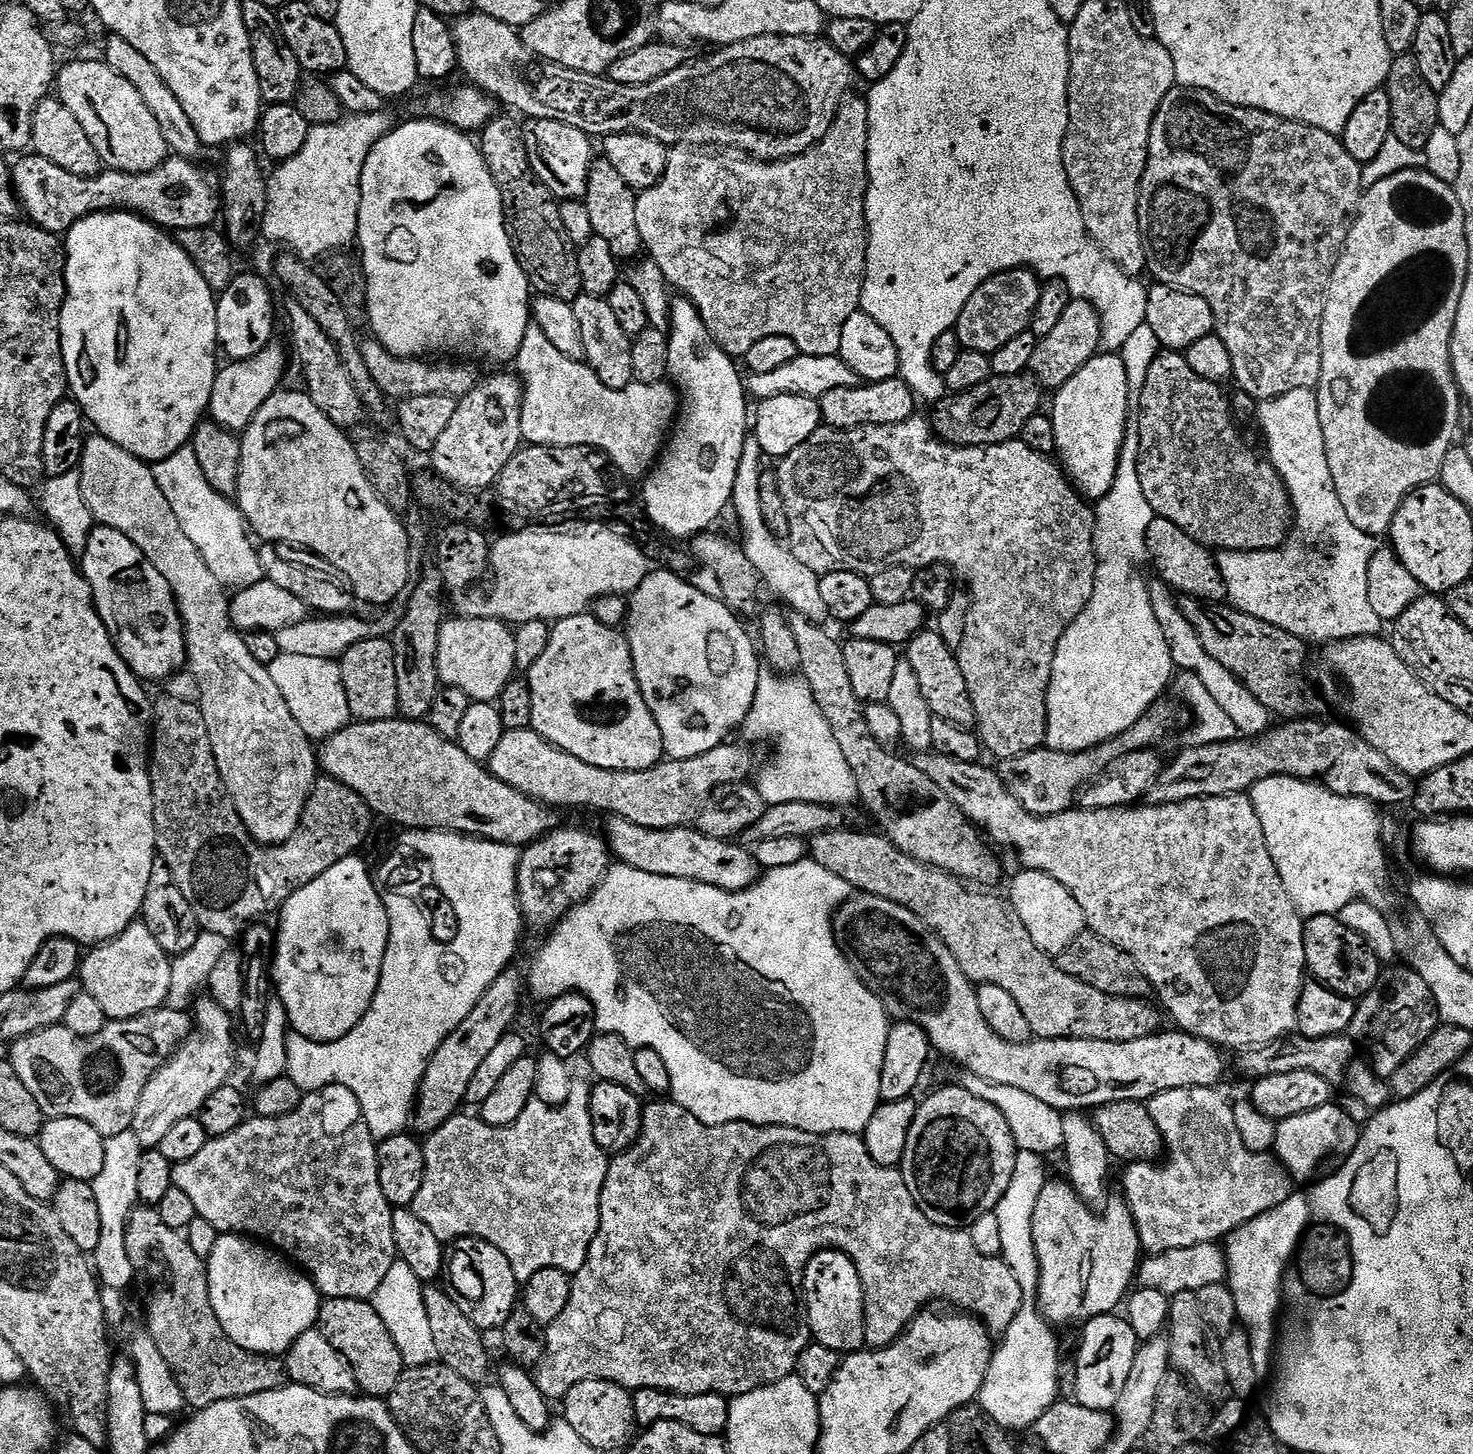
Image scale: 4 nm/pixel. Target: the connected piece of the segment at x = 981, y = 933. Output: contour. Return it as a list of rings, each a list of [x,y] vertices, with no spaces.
[[[835,828],[811,837],[811,863],[830,870],[832,876],[850,882],[850,886],[857,893],[886,898],[898,906],[906,906],[906,910],[917,916],[948,947],[950,954],[954,954],[958,966],[962,966],[962,974],[966,974],[966,978],[972,981],[973,985],[993,984],[1002,986],[1002,990],[1007,990],[1009,994],[1014,994],[1014,1002],[1018,1002],[1022,1014],[1026,1014],[1026,1022],[1033,1037],[1042,1040],[1126,1042],[1134,1038],[1155,1036],[1161,1031],[1162,1012],[1155,1003],[1152,1005],[1148,1000],[1131,1000],[1102,994],[1102,990],[1094,990],[1094,986],[1086,986],[1086,982],[1070,978],[1070,974],[1062,971],[1053,957],[1038,950],[1038,946],[1034,946],[1034,938],[1030,938],[1026,926],[1022,926],[1022,918],[1018,918],[1018,910],[1014,910],[1011,899],[1004,897],[1003,900],[992,893],[995,891],[969,886],[957,876],[951,876],[949,872],[918,862],[910,858],[910,854],[902,854],[902,850],[898,850],[898,846],[894,846],[894,842],[890,842],[883,834],[875,831],[851,832],[850,828]]]

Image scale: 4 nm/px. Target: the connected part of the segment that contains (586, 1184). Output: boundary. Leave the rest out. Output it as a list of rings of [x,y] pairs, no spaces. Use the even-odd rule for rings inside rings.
[[[573,1083],[564,1104],[552,1108],[533,1099],[510,1126],[495,1128],[475,1115],[450,1117],[437,1132],[423,1141],[426,1174],[418,1198],[410,1206],[413,1212],[445,1242],[465,1238],[485,1240],[498,1246],[514,1270],[517,1281],[529,1280],[538,1270],[557,1268],[574,1274],[582,1270],[590,1246],[600,1225],[600,1199],[606,1182],[609,1153],[594,1142],[590,1122],[591,1087]]]

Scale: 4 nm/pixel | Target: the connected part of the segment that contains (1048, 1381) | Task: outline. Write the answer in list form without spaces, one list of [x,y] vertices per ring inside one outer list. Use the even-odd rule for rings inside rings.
[[[964,1074],[961,1077],[961,1080],[958,1080],[959,1087],[970,1090],[975,1097],[982,1098],[983,1101],[990,1102],[992,1106],[1001,1110],[1003,1117],[1010,1125],[1011,1134],[1014,1135],[1018,1149],[1015,1158],[1014,1177],[1010,1180],[1006,1194],[999,1200],[995,1214],[999,1223],[999,1237],[1002,1238],[1000,1256],[1006,1262],[1006,1266],[1010,1266],[1010,1270],[1014,1270],[1014,1279],[1017,1280],[1018,1286],[1022,1286],[1024,1305],[1020,1307],[1020,1313],[1016,1315],[1014,1322],[1010,1322],[1010,1326],[1002,1334],[1001,1340],[1004,1341],[1001,1344],[999,1341],[998,1347],[992,1353],[992,1361],[986,1370],[986,1378],[982,1382],[978,1404],[998,1426],[1009,1430],[1015,1430],[1015,1428],[1031,1429],[1038,1422],[1038,1418],[1042,1418],[1042,1414],[1046,1414],[1046,1410],[1050,1410],[1050,1406],[1057,1403],[1056,1391],[1060,1388],[1060,1348],[1056,1345],[1055,1334],[1052,1333],[1055,1332],[1053,1325],[1045,1320],[1036,1298],[1040,1271],[1038,1270],[1038,1254],[1034,1250],[1033,1214],[1038,1194],[1042,1192],[1042,1186],[1048,1181],[1048,1174],[1044,1170],[1044,1162],[1040,1155],[1050,1154],[1054,1151],[1057,1153],[1063,1147],[1063,1115],[1056,1108],[1047,1106],[1046,1102],[1039,1101],[1038,1098],[1024,1090],[986,1082],[985,1079],[971,1074]]]

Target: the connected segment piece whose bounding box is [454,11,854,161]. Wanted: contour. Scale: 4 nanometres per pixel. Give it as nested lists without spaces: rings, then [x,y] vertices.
[[[473,11],[459,17],[454,31],[459,71],[464,71],[475,87],[483,89],[503,107],[505,104],[508,107],[505,109],[521,117],[566,122],[566,126],[574,126],[593,138],[612,136],[615,132],[641,132],[669,146],[715,146],[720,150],[747,154],[753,160],[785,160],[818,144],[832,129],[837,110],[851,93],[848,91],[852,88],[852,76],[854,80],[853,61],[834,50],[827,39],[811,36],[763,36],[725,44],[717,47],[712,57],[689,59],[678,66],[678,70],[670,70],[670,74],[654,78],[654,82],[626,86],[614,82],[607,75],[582,74],[561,64],[541,60],[524,45],[517,29],[481,12]]]

